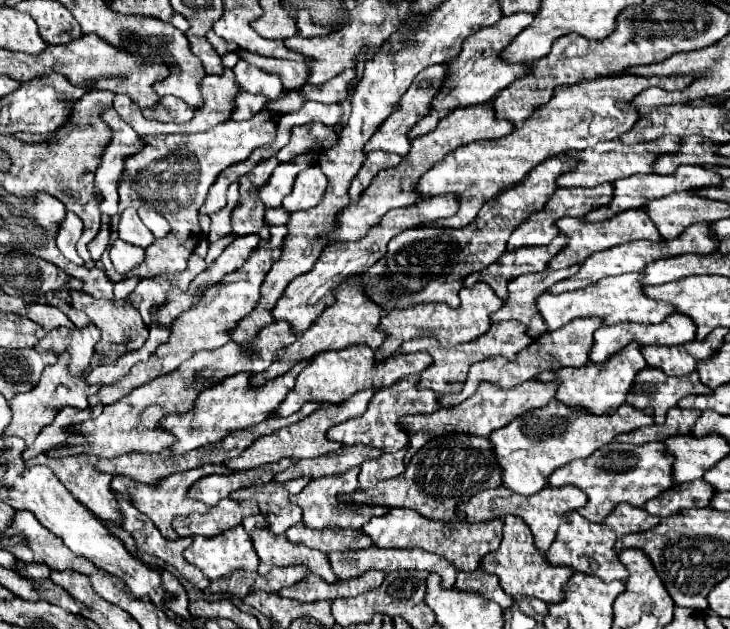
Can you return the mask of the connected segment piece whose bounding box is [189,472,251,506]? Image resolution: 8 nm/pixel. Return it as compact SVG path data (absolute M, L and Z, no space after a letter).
M233 472L231 476L207 476L191 486L189 496L203 500L207 506L215 506L219 500L227 498L233 490L243 488L249 476L251 476L249 472Z

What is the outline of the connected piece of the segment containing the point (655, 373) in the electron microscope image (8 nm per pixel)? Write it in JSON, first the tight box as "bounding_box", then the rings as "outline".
{"bounding_box":[627,368,711,424],"outline":[[[645,368],[637,374],[627,402],[637,408],[651,406],[655,410],[655,424],[663,424],[667,410],[675,408],[681,398],[689,394],[709,394],[711,388],[703,386],[697,372],[685,376],[667,376],[659,368]]]}

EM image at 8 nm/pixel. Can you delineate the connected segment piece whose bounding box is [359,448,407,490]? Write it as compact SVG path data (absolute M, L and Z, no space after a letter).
M407 448L393 452L393 454L381 454L377 460L367 460L361 466L361 474L359 474L359 488L367 490L371 486L375 486L379 480L391 478L391 476L399 476L405 472L405 458Z

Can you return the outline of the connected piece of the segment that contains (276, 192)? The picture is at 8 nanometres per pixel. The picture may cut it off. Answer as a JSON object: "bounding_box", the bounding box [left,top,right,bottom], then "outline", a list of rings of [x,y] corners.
{"bounding_box":[259,154,313,208],"outline":[[[303,154],[299,158],[295,158],[295,162],[287,162],[287,164],[279,164],[273,172],[273,176],[269,178],[269,182],[265,186],[259,188],[259,198],[265,202],[267,208],[281,208],[281,200],[291,192],[293,182],[297,178],[297,174],[301,170],[307,170],[311,166],[313,158],[311,154]]]}

